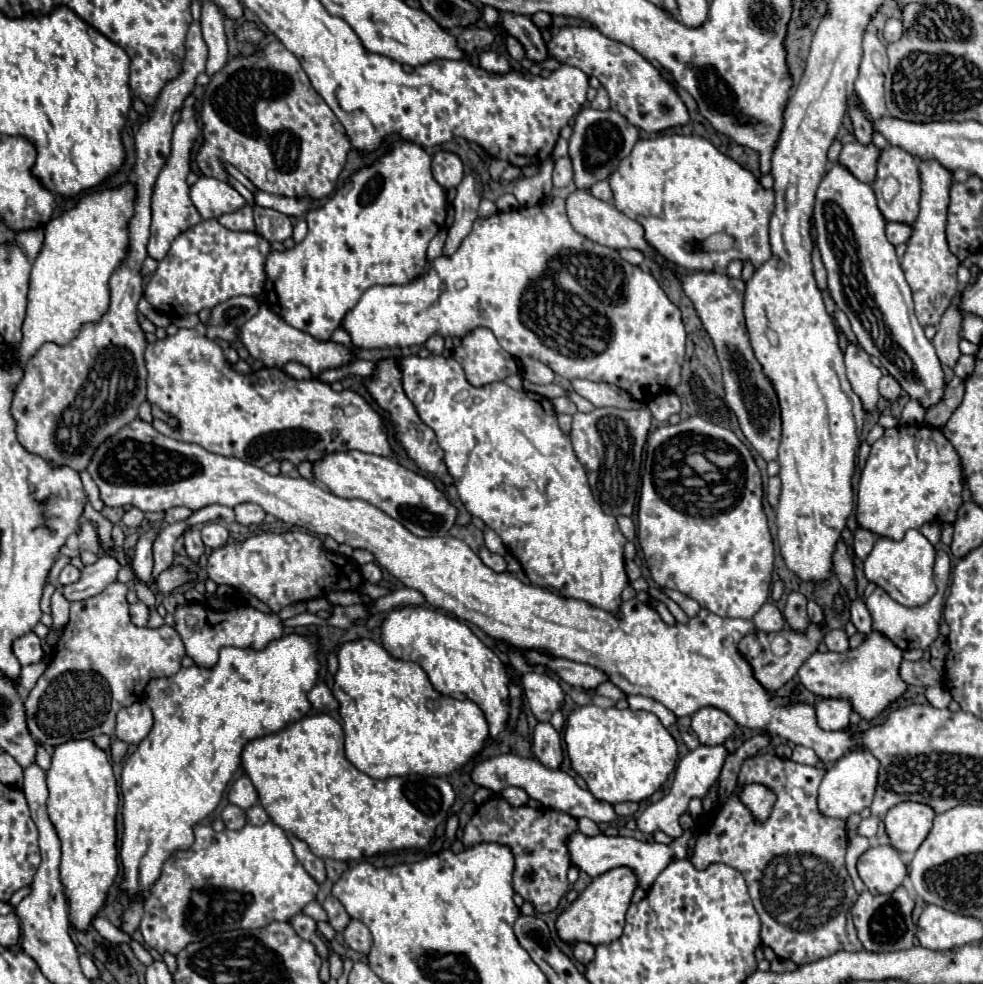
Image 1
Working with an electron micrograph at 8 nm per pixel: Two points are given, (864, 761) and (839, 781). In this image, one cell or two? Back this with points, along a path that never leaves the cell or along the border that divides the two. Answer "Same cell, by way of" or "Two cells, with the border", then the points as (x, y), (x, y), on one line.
Same cell, by way of (852, 773)

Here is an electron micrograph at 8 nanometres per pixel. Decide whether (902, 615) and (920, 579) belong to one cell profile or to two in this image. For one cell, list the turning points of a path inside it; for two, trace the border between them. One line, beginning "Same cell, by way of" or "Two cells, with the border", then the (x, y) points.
Two cells, with the border (877, 587), (883, 588), (896, 602), (900, 602), (904, 606), (922, 606), (937, 592), (937, 586), (933, 577), (936, 548)

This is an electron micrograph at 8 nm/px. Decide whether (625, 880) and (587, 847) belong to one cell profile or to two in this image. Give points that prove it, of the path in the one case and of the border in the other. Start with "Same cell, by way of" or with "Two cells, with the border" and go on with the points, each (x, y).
Two cells, with the border (593, 879), (600, 876), (600, 874), (608, 873), (614, 868), (628, 867), (636, 875), (639, 885)

